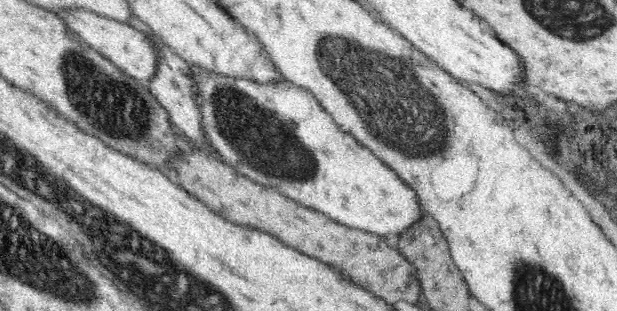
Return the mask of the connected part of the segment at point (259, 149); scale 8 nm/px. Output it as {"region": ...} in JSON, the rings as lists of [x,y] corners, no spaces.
{"region":[[[190,66],[190,78],[196,85],[196,94],[194,95],[195,103],[200,109],[200,116],[202,117],[202,130],[204,137],[208,139],[208,149],[215,149],[226,165],[236,169],[241,174],[247,176],[249,179],[261,183],[263,185],[271,186],[285,197],[291,198],[300,204],[306,205],[308,208],[314,209],[332,219],[334,222],[347,225],[350,228],[361,229],[369,233],[377,234],[378,236],[386,236],[389,234],[402,234],[404,229],[407,229],[411,224],[423,218],[423,211],[418,205],[418,199],[414,189],[411,189],[388,165],[385,165],[369,148],[362,146],[353,136],[341,131],[333,116],[327,113],[327,110],[321,106],[319,100],[315,98],[311,91],[294,84],[289,80],[279,80],[278,82],[255,82],[247,78],[225,76],[223,74],[215,74],[209,70],[200,69],[199,67]]]}

